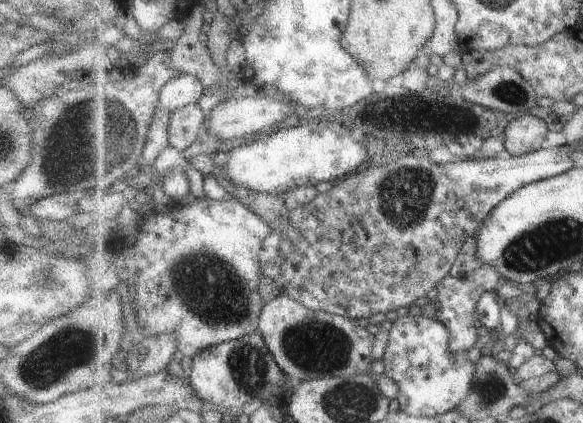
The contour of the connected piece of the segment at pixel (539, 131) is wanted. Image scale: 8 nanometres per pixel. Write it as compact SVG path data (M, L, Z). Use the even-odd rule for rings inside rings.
M523 114L502 132L501 137L510 155L524 155L542 149L548 132L548 124L542 118Z

